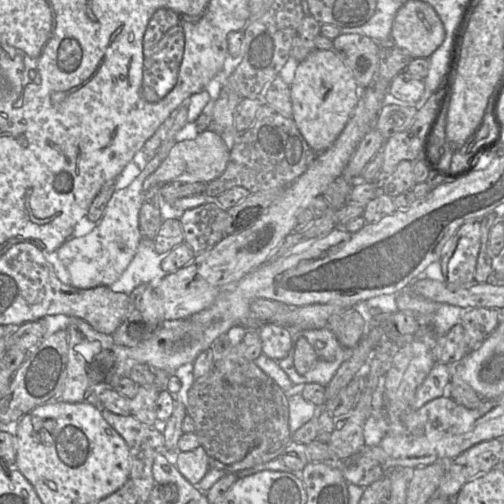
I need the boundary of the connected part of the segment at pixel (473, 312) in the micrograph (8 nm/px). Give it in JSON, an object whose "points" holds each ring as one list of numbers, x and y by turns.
{"points":[[471,308,463,314,459,323,468,337,469,351,474,350,496,329,498,317,495,308]]}

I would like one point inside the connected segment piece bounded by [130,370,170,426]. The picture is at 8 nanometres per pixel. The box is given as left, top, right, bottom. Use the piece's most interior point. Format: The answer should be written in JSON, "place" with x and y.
{"place":[143,406]}

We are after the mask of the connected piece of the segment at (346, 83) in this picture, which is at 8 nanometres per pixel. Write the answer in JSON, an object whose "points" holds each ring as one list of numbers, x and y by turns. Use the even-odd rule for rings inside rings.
{"points":[[336,50,312,51,298,65,290,91,292,119,316,153,324,152,334,144,360,98,360,88,345,64,343,56]]}

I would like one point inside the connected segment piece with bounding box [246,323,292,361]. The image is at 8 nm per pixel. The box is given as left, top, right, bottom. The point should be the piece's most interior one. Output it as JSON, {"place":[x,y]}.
{"place":[276,340]}

